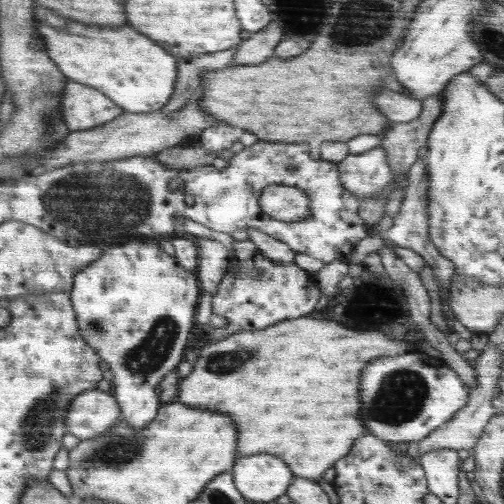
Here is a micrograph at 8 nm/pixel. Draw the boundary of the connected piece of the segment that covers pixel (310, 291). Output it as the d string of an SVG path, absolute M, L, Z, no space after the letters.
M250 240L236 241L235 244L231 245L231 257L228 267L211 299L212 313L224 317L228 324L222 328L207 329L206 340L210 340L210 343L212 343L224 340L236 332L262 330L271 327L276 322L283 323L286 320L299 319L304 314L314 310L314 306L318 302L318 296L320 296L318 286L312 274L297 265L285 266L273 262L270 258L264 256Z

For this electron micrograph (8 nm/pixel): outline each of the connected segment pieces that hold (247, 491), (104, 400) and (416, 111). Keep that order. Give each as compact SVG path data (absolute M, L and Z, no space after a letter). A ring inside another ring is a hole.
M268 452L238 457L230 471L234 474L236 488L252 503L270 503L286 495L296 477L285 460Z
M98 389L86 391L72 399L67 411L68 432L80 440L94 439L120 423L122 414L114 395Z
M383 87L376 92L372 103L391 123L404 123L420 116L423 101Z

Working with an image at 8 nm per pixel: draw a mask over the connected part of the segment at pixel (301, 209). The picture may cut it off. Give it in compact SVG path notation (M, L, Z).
M265 186L260 197L260 210L268 216L286 222L308 217L308 198L299 187Z

